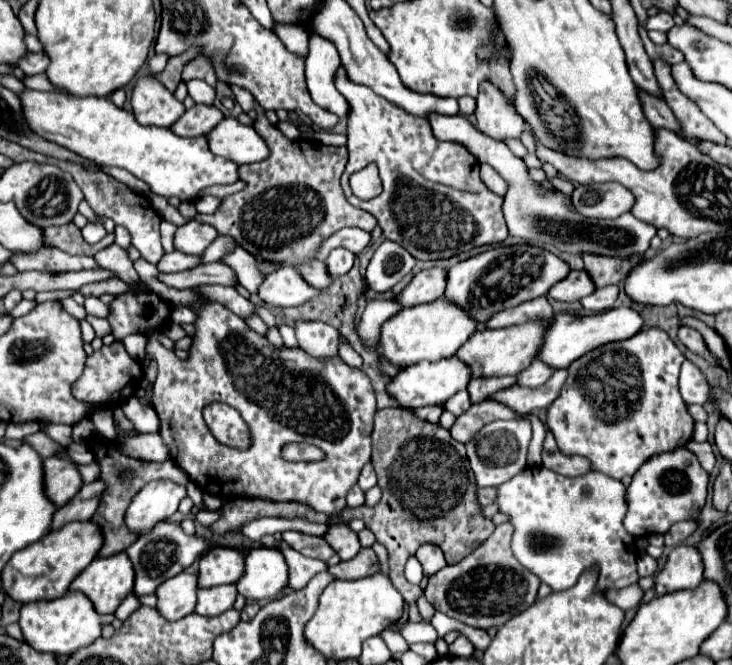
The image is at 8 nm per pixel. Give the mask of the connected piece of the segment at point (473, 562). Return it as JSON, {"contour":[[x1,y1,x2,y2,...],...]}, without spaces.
{"contour":[[509,522,499,524,495,532,485,540,485,544,477,548,477,552,431,576,425,588,425,598,431,602,431,606,467,626,483,628,483,630,491,626,499,628,513,616,533,606,541,582,527,568,523,568,513,556,509,546,511,534,513,534,513,526]]}

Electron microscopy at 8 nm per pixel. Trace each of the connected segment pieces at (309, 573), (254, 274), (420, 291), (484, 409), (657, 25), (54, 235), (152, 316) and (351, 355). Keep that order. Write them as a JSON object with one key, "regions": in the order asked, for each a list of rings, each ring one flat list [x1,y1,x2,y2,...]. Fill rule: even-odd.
{"regions":[[[281,533,274,534,274,537,279,540,279,550,283,552,287,566,289,566,289,588,293,590,301,590,315,574,325,572,327,564,321,560,311,560,301,556,299,552,295,552,291,546,282,540]],[[235,246,231,252,227,252,223,258,221,258,223,264,227,264,229,268,233,268,233,272,237,274,237,282,241,286,245,286,251,294,255,294,259,290,259,284,263,282,265,276,259,274,257,270,257,260,253,254,245,252,245,248,241,246]],[[435,266,435,268,423,270,413,276,413,280,397,296,397,300,403,306,417,306,417,304,439,300,445,294,445,280,447,280,445,268]],[[485,400,481,404,473,404,467,412,463,412,461,416,457,416,457,420,449,428,449,432,451,432,453,440,465,444,485,424,489,424,493,420,511,420,511,418,521,418,521,416,515,414,513,410,509,410,507,406,499,404,499,402]],[[659,12,659,14,655,14,653,18,649,18,649,20,645,22,645,30,647,30,647,32,649,32,649,30,669,32,671,26,673,26,673,18,671,18,669,12]],[[75,224,59,226,59,228,45,228,43,230,43,242,47,246,57,246,59,250,65,250,69,254,83,254,83,256,95,256,99,250,113,244,113,234,107,234,97,244,87,244,81,236,81,230]],[[149,290,125,292,111,302,111,316,107,320,113,328,113,336,121,340,133,332,143,334,145,328,157,328,165,324,169,320,169,304],[143,302,153,304,145,306]],[[343,338,343,342,341,342,341,348,339,348,339,358,345,362,345,364,349,364,351,368,361,368,361,364,363,364,363,360,361,360,361,356,349,346,349,342]]]}

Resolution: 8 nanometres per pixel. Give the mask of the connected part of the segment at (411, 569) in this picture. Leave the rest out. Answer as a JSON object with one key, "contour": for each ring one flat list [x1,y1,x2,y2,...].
{"contour":[[411,556,409,562,406,563,405,576,407,576,407,580,409,580,411,584,419,584,419,582,423,580,423,568,421,568,419,562,415,560,415,556]]}

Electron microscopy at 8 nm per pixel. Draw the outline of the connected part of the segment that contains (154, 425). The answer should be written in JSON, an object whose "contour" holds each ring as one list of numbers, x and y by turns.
{"contour":[[135,396,129,398,121,406,121,410,123,410,125,418,131,420,135,430,139,430,141,434,155,434,155,432,159,432,159,418,157,418,155,410,151,406,143,406]]}

